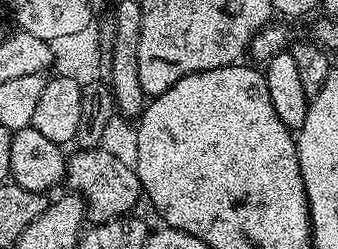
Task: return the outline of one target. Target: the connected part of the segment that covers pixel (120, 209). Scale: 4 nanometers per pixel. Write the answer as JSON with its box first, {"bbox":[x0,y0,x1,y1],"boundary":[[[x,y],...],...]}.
{"bbox":[66,147,142,224],"boundary":[[[107,147],[81,148],[73,151],[66,160],[66,184],[73,193],[84,199],[86,216],[92,224],[105,224],[127,216],[139,200],[142,200],[140,179],[135,167],[120,156],[107,152]]]}

